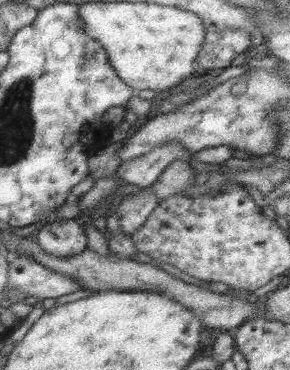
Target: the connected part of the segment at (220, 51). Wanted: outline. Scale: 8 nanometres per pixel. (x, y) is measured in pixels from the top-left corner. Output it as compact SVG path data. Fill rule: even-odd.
M219 30L207 32L203 45L195 57L197 69L225 70L238 54L250 48L249 36L241 30Z

